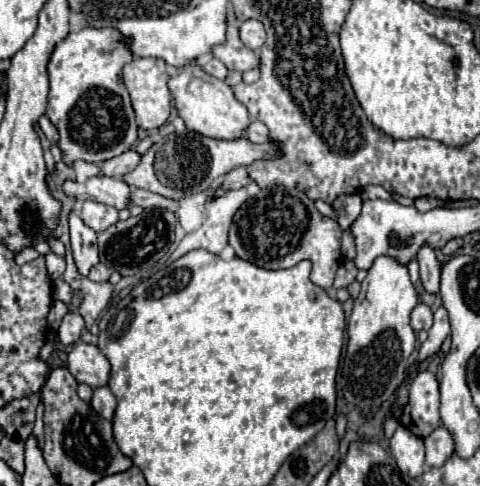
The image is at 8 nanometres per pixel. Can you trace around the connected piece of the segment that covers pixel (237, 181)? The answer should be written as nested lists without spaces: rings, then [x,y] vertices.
[[[234,169],[232,175],[226,175],[226,179],[220,185],[220,191],[228,191],[228,189],[240,189],[244,185],[248,185],[250,179],[250,171],[248,169]]]

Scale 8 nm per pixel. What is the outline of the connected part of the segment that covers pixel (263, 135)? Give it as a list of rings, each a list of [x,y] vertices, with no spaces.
[[[252,121],[250,123],[250,127],[248,127],[248,139],[252,143],[268,143],[268,141],[272,141],[270,133],[268,133],[268,127],[264,123],[260,123],[260,121]]]

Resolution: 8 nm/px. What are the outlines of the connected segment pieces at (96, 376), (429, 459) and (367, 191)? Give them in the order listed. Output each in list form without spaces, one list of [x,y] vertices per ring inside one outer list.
[[[78,341],[74,345],[74,349],[68,353],[66,365],[78,383],[86,383],[92,389],[108,385],[110,363],[100,353],[100,349],[96,345],[88,345],[88,343]]]
[[[444,427],[434,429],[424,439],[424,445],[426,445],[426,465],[428,467],[442,467],[442,463],[446,463],[446,459],[454,453],[454,439]]]
[[[370,185],[370,187],[364,187],[360,191],[362,199],[392,199],[390,193],[384,189],[384,187],[378,187],[378,185]]]

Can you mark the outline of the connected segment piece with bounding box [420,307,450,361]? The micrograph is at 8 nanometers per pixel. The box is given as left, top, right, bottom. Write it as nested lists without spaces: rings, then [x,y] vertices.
[[[438,307],[434,311],[434,325],[428,331],[428,339],[420,347],[420,361],[428,359],[434,355],[434,351],[440,351],[440,345],[450,333],[450,321],[448,321],[448,311],[444,307]]]

